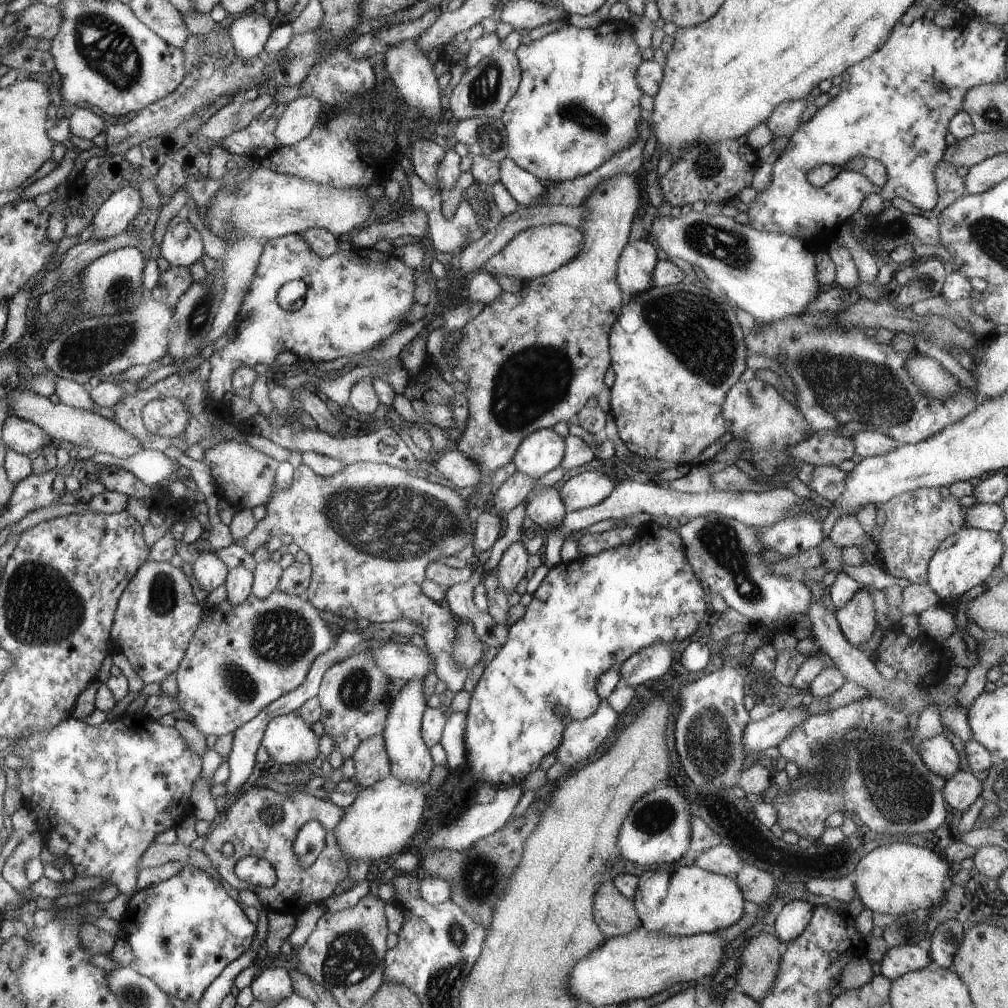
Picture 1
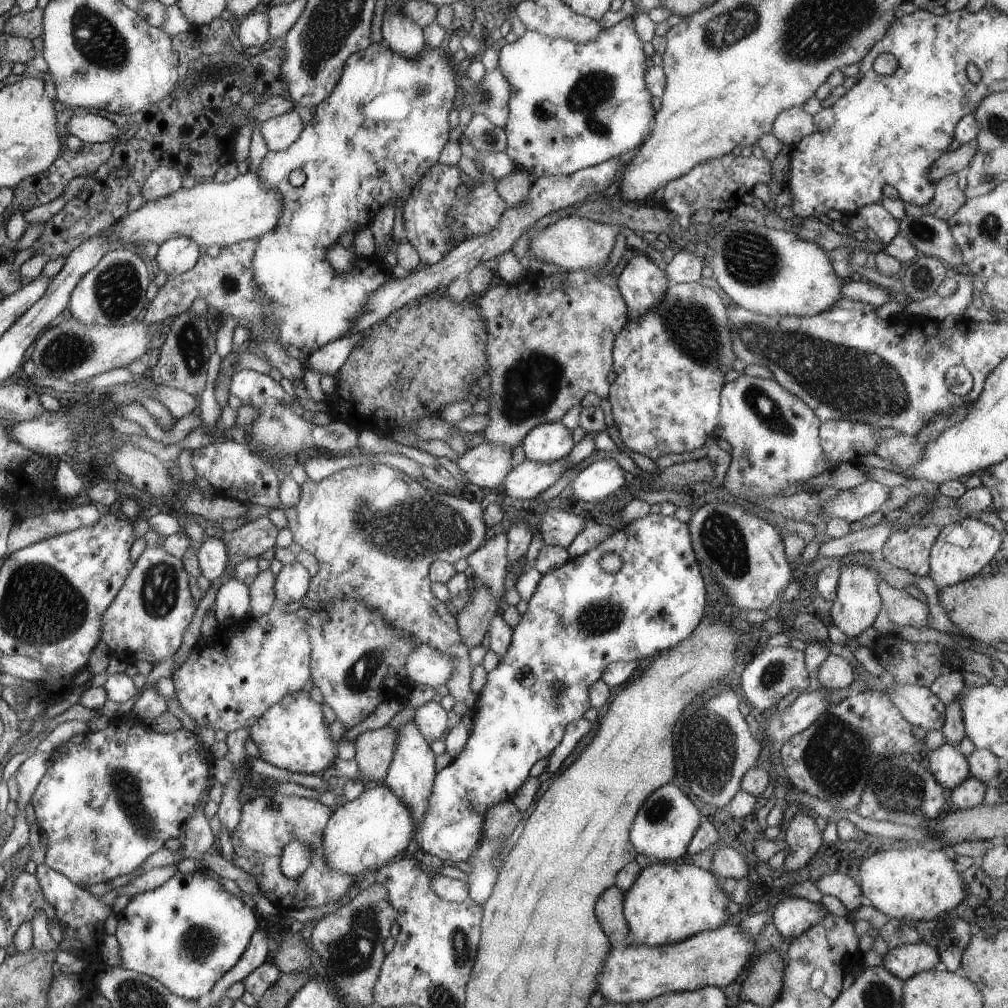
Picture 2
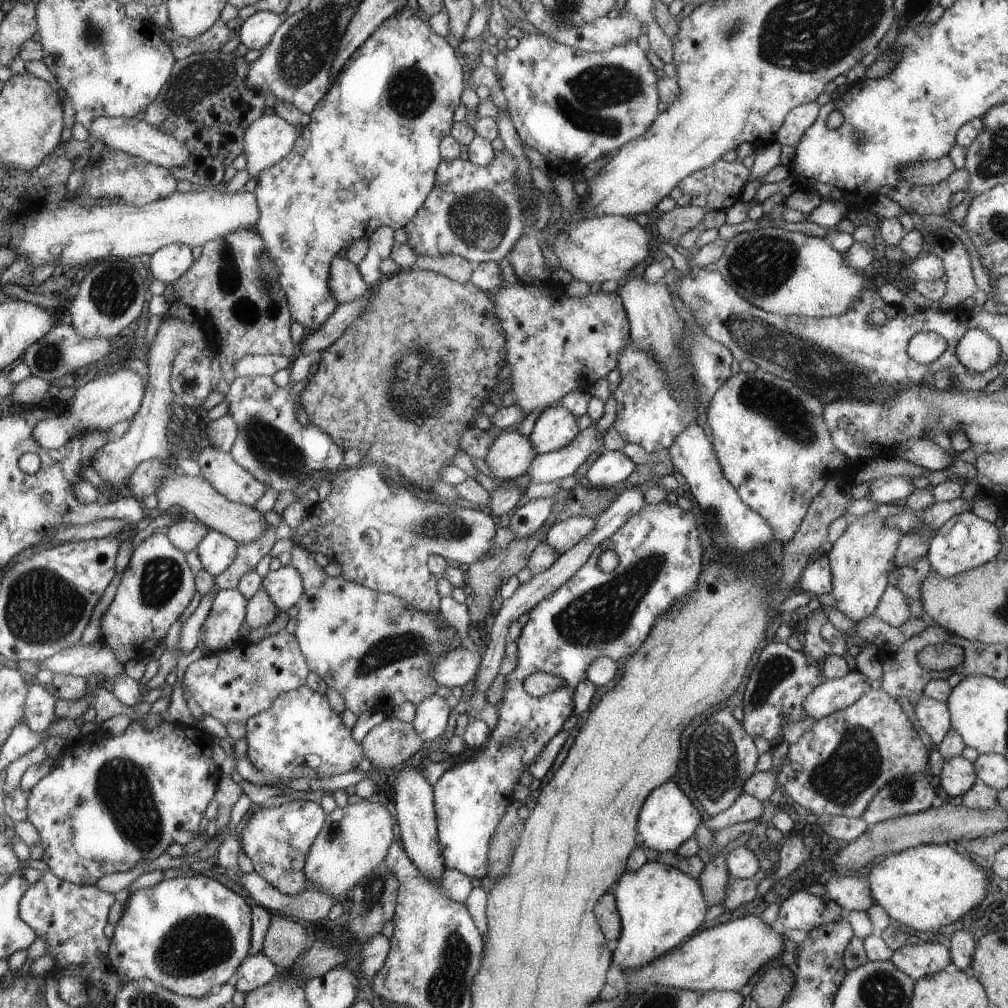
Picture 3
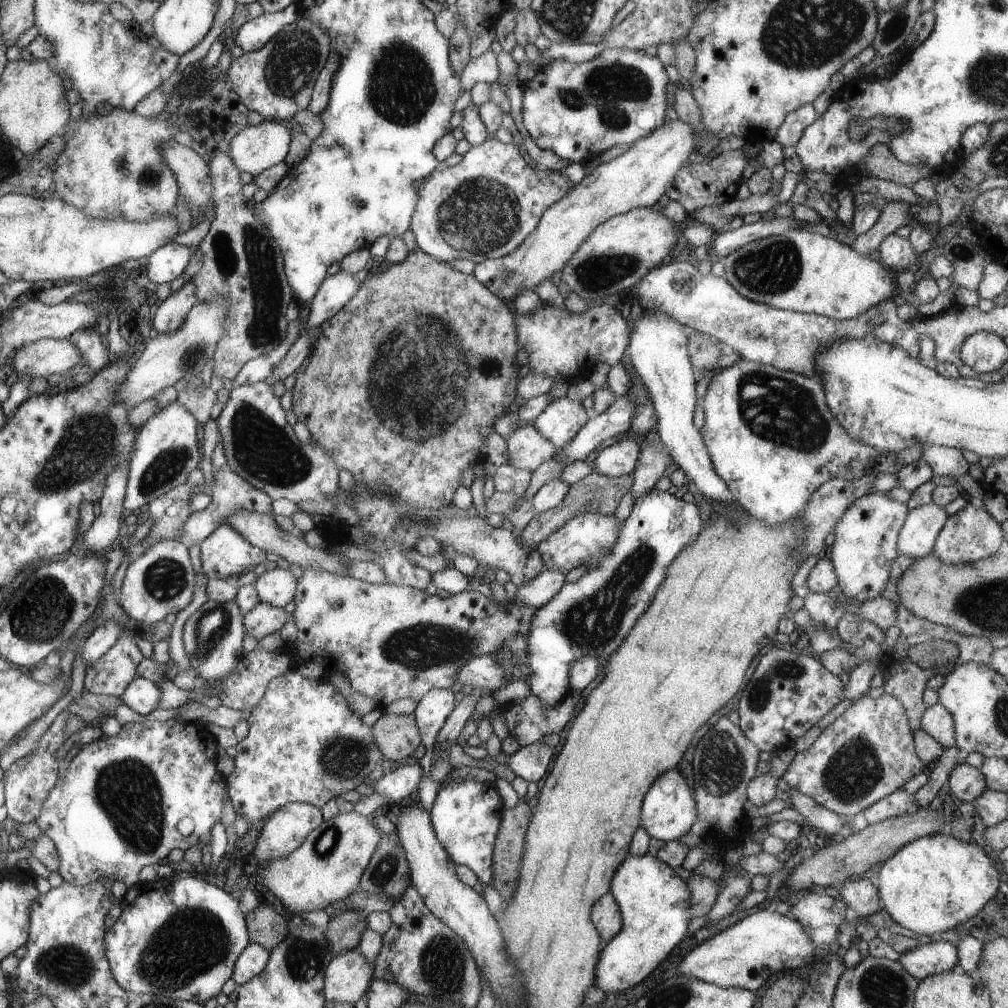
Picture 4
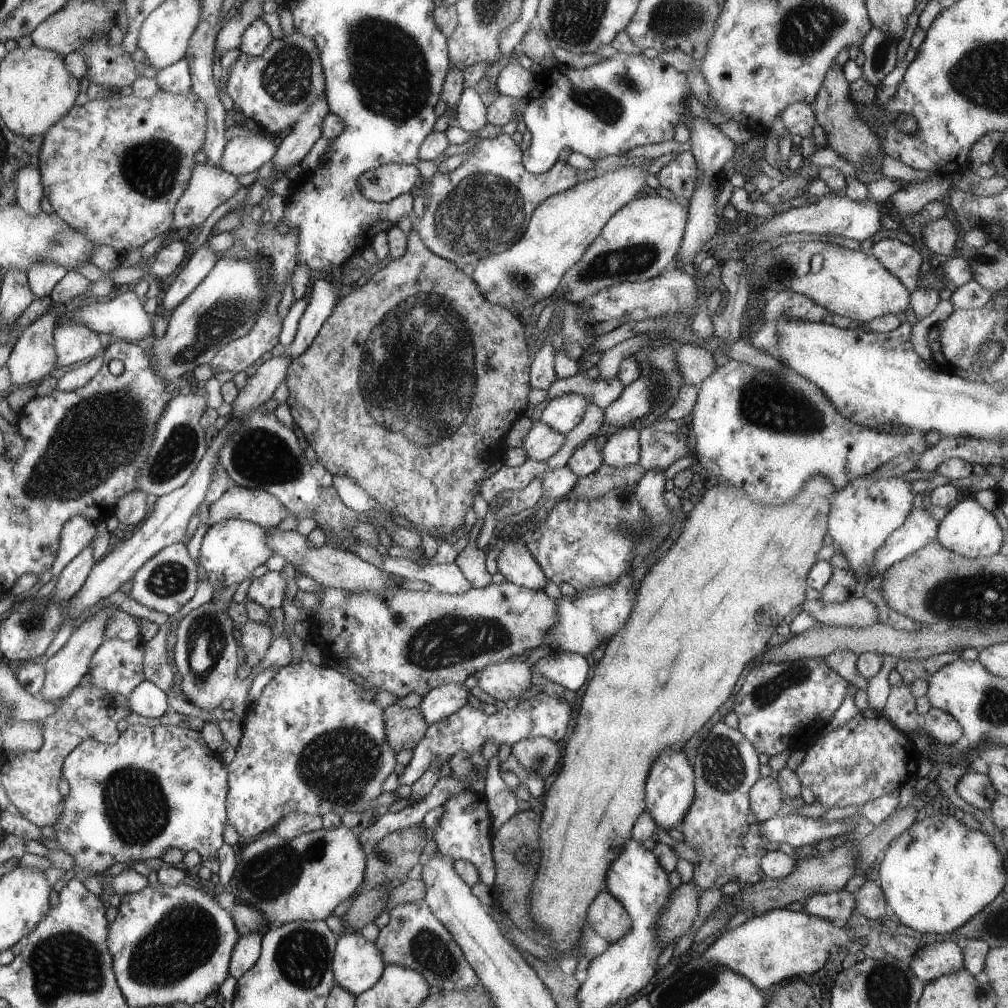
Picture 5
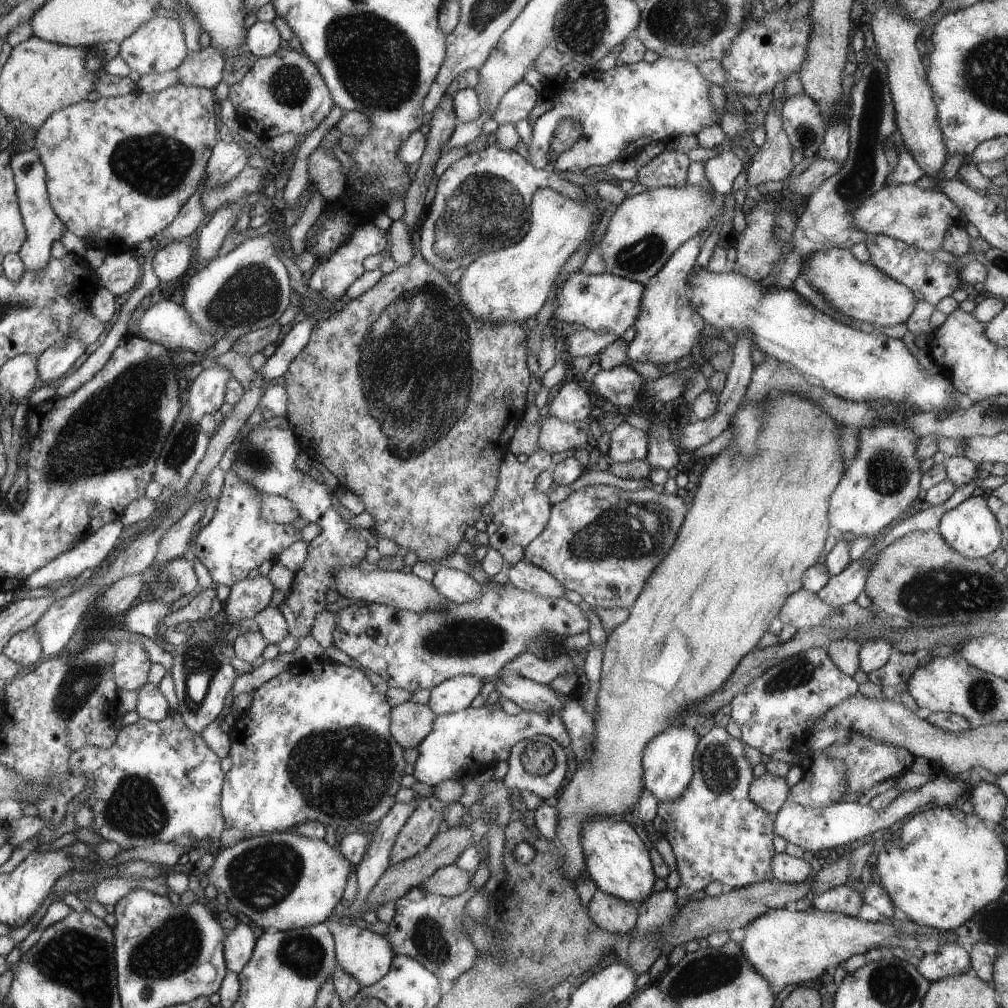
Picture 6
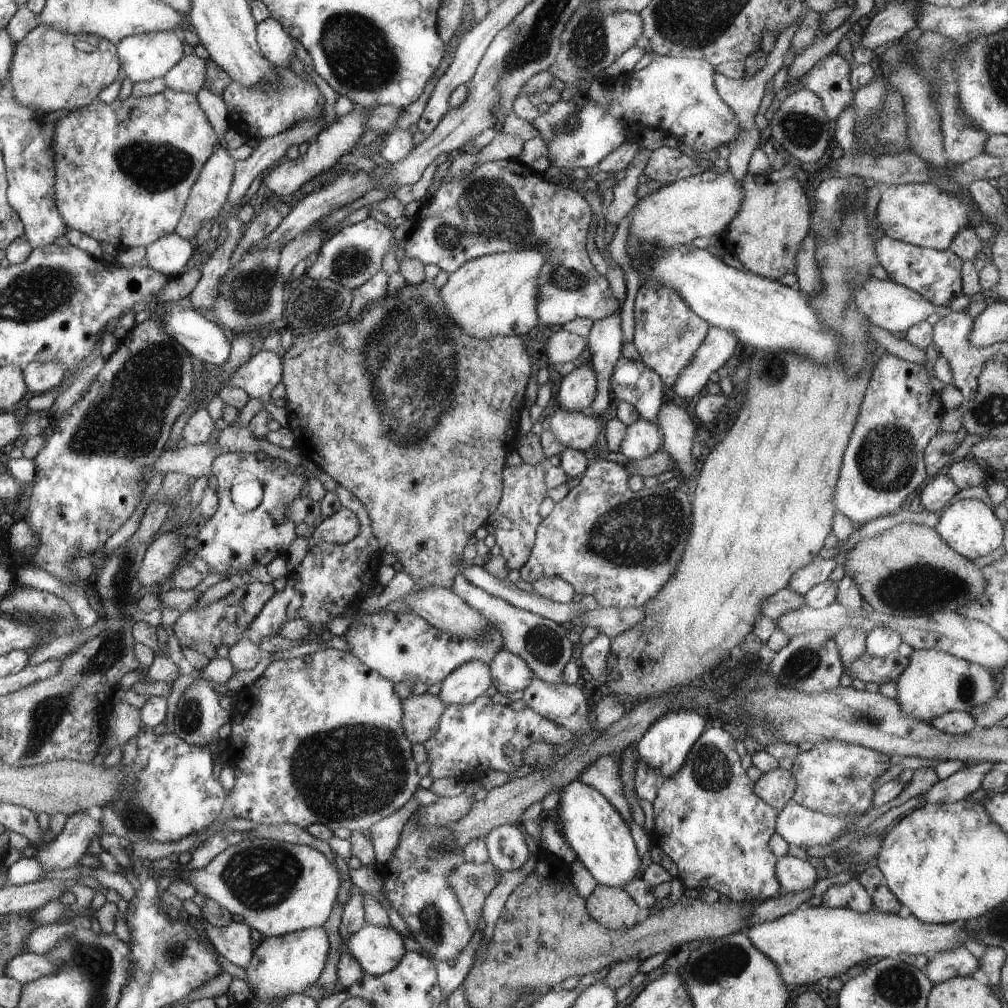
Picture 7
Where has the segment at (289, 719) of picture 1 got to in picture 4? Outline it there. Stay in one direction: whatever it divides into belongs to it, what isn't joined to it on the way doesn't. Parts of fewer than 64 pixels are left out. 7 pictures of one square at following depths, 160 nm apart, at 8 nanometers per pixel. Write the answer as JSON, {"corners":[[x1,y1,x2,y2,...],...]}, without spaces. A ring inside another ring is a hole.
{"corners":[[298,667,292,668,292,671,288,671,285,675,277,676,277,679,274,679,273,682,269,684,268,691,265,692,265,696,260,700,260,703,248,712,246,719,249,724,249,731,247,736,243,740,240,740,240,742,238,741,238,744,235,746,237,753,233,759,234,770,226,777,226,780,229,781,230,800,234,810,238,816,246,820,249,826,252,826,252,823,258,822,258,820,268,819,274,811,280,807,284,807,285,804,290,802,302,802,321,809,322,806,324,806,328,800,332,800,332,798,341,801,341,793,356,790,359,784,365,782,364,780,366,780,366,778,368,779,368,774,370,774,376,766,382,765,382,762,386,760,384,753,377,745,376,737,373,735,373,727,366,726,366,724,362,722,362,718,348,707,344,696,334,690,332,683,330,683,327,678,319,681,305,677,298,670]]}

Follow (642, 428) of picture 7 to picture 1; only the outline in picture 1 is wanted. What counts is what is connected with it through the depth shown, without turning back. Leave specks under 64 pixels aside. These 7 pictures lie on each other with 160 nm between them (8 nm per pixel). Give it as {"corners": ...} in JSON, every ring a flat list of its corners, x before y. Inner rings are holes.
{"corners":[[585,471,564,482,559,493,568,510,585,509,602,502,616,485,602,471]]}

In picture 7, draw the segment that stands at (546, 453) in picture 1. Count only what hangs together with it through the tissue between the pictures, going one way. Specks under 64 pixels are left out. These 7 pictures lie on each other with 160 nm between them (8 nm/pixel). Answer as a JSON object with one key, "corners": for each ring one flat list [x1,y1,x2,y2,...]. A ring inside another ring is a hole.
{"corners":[[578,366,563,376,558,390,561,408,588,412,597,393,597,372,592,366]]}

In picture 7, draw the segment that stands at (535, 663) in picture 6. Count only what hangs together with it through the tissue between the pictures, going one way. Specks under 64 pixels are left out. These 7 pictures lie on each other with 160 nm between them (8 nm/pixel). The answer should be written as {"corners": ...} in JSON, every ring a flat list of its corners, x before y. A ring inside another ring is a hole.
{"corners":[[505,648,494,655,489,662,489,669,492,684,502,694,524,690,534,678,526,662]]}

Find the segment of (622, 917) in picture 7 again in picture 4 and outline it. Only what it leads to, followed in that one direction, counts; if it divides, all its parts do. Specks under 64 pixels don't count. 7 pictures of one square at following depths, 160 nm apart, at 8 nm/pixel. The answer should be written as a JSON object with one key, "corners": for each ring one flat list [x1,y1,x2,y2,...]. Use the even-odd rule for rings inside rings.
{"corners":[[610,891,603,894,600,900,592,908,592,924,600,932,602,940,610,942,622,930,623,918,618,908,618,903,614,900]]}

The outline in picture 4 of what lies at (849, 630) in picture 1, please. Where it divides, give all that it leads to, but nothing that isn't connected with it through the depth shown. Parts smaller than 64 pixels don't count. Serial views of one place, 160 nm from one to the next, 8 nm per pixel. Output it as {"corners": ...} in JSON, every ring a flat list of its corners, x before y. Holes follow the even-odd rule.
{"corners":[[880,491,865,494,855,500,834,525,835,539,830,560,837,574,837,588,850,601,859,600,863,603,880,595,888,582,893,560,898,556,899,532,910,508,886,494]]}

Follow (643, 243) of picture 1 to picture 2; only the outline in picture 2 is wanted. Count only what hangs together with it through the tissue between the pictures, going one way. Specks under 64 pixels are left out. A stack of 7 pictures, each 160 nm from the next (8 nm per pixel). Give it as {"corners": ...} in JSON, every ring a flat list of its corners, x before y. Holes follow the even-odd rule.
{"corners":[[645,253,630,258,617,278,618,289,631,315,642,315,648,308,656,308,670,286,665,272]]}

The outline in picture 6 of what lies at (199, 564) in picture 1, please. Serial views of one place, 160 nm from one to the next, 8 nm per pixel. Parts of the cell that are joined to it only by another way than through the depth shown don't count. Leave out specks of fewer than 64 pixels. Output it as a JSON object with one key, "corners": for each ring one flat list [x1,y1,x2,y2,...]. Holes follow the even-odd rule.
{"corners":[[234,467,225,472,214,516,196,536,192,551,195,558,208,569,213,584,234,586,244,580,250,570,258,569,265,560,278,562,280,554,301,539,301,531,294,525,271,523,261,515,264,494,266,493,254,488,254,485,243,483]]}

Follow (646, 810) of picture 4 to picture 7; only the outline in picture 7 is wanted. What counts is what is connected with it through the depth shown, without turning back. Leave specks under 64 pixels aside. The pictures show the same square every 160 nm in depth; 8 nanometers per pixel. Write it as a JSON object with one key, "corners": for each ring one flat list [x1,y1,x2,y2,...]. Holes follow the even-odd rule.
{"corners":[[674,709,662,715,659,719,650,725,650,728,640,737,636,744,639,759,646,761,651,767,655,768,665,780,669,779,673,774,683,767,686,756,689,755,690,748,694,746,694,742,702,736,706,721,694,709]]}

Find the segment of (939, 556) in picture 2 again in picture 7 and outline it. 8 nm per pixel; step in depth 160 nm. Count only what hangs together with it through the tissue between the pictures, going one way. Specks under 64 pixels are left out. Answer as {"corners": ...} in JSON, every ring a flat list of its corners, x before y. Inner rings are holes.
{"corners":[[962,499,955,504,948,505,948,508,944,508,935,529,942,540,950,545,950,548,972,561,980,556,986,556,1002,546,1004,540,1003,523,994,515,993,507,986,505,983,501]]}

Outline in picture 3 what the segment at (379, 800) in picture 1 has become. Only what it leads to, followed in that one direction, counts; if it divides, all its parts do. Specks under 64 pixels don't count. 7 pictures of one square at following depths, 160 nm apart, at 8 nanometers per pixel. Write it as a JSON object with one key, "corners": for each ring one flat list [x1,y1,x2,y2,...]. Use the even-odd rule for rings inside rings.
{"corners":[[365,799,360,803,336,807,318,834,308,858,304,874,313,886,335,898,347,899,352,889,385,860,390,844,397,838,396,818,390,805]]}

